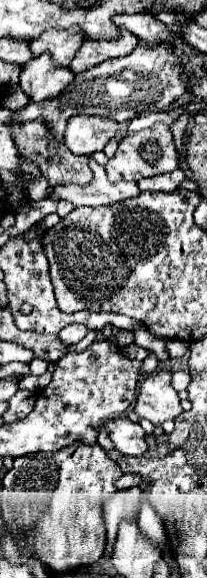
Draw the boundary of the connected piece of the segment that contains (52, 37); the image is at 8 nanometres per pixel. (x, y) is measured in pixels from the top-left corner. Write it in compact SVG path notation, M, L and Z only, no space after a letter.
M73 27L69 31L63 31L63 39L61 39L59 31L47 31L41 41L51 41L51 47L49 47L51 59L55 63L59 63L59 67L69 67L69 63L73 61L73 55L77 53L77 49L83 43L81 37L83 37L81 31L77 27Z

